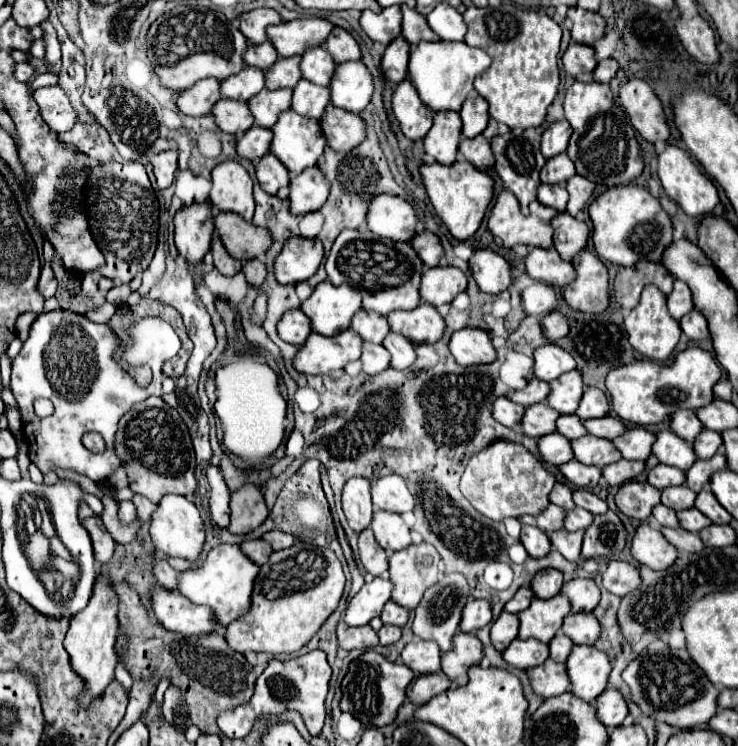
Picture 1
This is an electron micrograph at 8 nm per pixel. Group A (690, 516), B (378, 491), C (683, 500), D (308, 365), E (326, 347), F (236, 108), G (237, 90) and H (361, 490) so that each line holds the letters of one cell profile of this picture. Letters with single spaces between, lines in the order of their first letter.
A
B
C
D E
F
G
H

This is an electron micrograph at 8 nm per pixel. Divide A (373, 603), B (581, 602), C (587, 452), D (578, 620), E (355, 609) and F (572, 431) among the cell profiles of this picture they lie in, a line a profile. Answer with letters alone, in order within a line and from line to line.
A E
B
C
D
F

